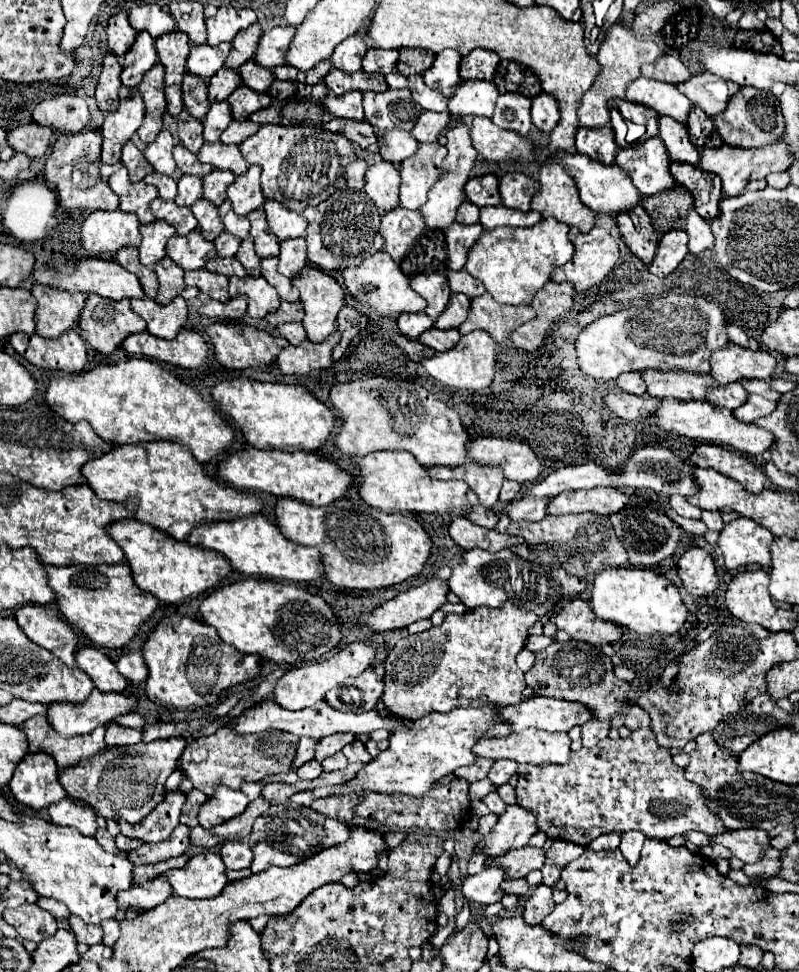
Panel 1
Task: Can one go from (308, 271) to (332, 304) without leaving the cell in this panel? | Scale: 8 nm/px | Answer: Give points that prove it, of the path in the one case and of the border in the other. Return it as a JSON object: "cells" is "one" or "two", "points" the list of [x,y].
{"cells":"one","points":[[327,286]]}

